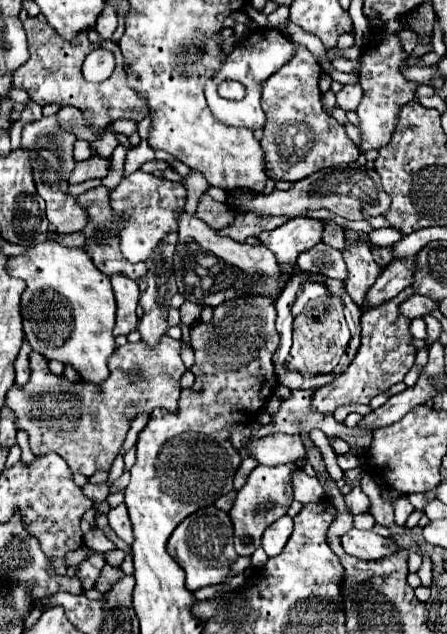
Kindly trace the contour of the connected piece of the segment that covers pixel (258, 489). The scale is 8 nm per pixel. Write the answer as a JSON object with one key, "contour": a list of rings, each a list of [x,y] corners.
{"contour":[[[304,461],[292,463],[292,465],[278,465],[278,467],[268,467],[268,465],[258,465],[250,477],[248,483],[238,491],[234,507],[230,511],[232,527],[234,527],[234,549],[238,555],[250,557],[258,547],[260,547],[260,537],[268,525],[272,525],[276,519],[286,515],[290,503],[292,503],[292,485],[290,485],[290,475],[294,469],[302,467]]]}

